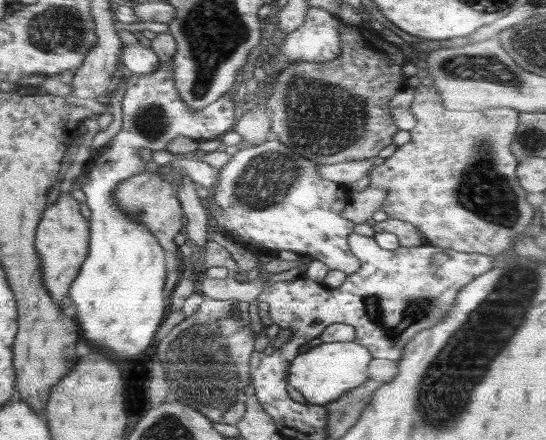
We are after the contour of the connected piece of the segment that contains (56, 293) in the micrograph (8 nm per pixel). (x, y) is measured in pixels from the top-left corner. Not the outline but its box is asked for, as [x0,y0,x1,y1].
[35,192,90,302]

